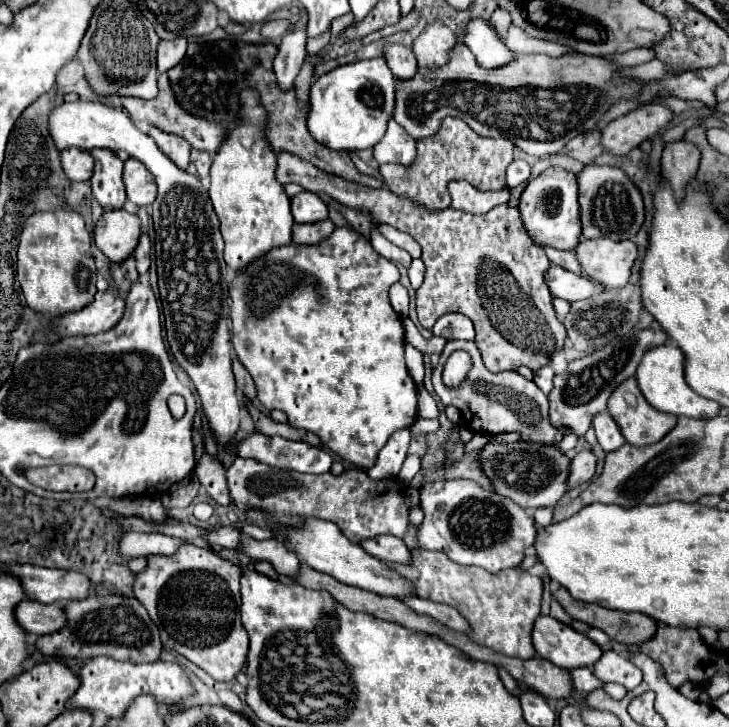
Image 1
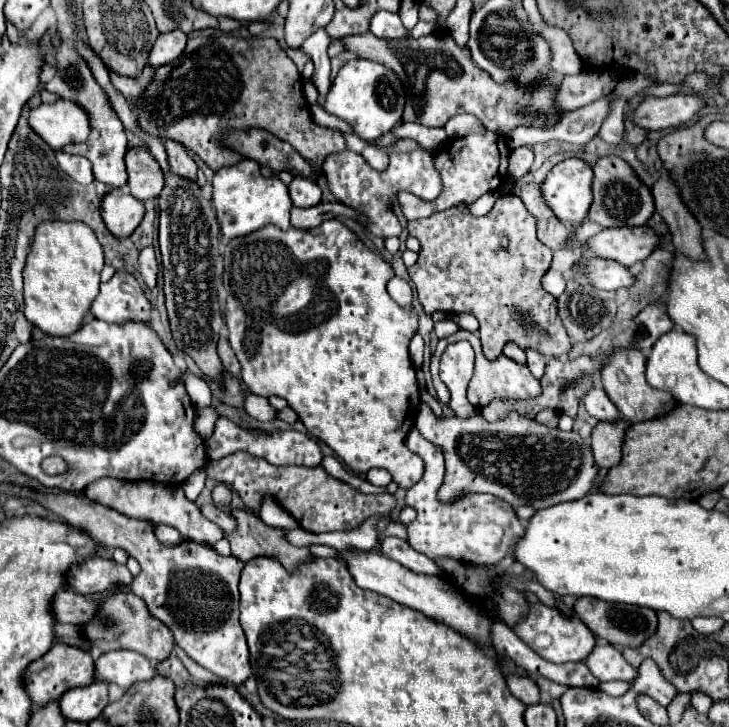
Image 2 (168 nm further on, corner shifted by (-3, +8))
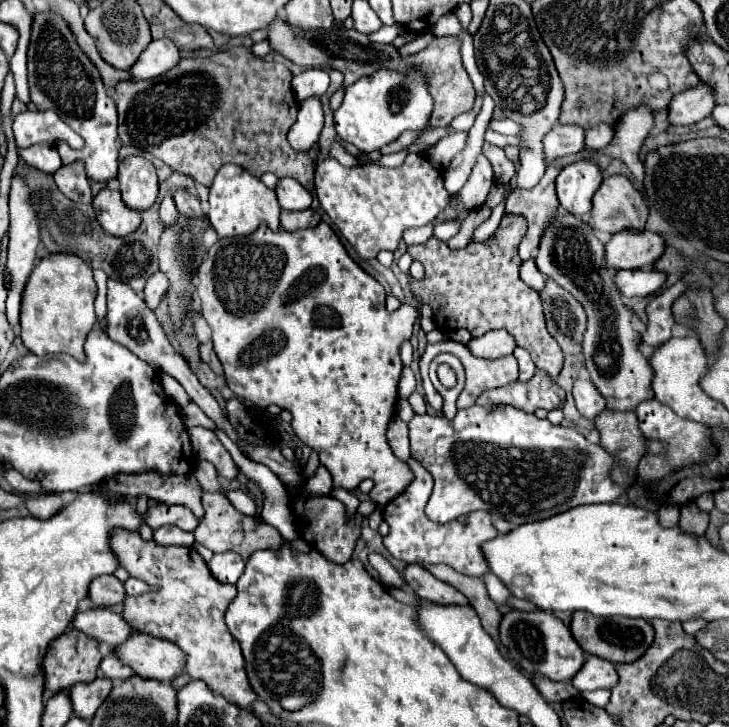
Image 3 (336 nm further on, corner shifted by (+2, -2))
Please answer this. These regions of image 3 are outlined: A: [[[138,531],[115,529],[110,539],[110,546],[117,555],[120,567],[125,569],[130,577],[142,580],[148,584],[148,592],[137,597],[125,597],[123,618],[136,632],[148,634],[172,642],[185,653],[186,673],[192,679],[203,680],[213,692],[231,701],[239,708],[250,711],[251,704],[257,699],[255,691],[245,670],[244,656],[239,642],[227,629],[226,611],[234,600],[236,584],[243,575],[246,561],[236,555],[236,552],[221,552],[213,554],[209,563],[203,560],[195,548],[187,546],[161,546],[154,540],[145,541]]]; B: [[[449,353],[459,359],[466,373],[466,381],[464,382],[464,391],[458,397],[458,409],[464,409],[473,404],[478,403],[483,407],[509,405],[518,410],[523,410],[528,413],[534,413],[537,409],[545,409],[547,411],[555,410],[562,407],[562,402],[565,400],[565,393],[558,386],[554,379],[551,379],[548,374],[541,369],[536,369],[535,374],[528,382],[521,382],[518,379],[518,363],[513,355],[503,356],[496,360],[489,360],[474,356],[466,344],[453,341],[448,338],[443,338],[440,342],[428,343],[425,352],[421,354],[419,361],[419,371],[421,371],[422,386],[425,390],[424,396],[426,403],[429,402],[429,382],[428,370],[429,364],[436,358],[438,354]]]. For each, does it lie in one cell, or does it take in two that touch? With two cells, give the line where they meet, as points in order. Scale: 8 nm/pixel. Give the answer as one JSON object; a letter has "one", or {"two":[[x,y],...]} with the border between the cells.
{"A":{"two":[[208,563],[208,570],[219,582],[235,585]]},"B":{"two":[[518,379],[498,387],[486,389],[476,399],[476,402]]}}

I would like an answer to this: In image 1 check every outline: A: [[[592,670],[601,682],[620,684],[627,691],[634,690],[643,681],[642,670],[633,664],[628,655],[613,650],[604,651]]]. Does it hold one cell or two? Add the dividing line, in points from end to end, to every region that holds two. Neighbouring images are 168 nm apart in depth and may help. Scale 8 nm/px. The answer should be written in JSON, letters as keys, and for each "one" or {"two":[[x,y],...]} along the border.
{"A":"one"}

